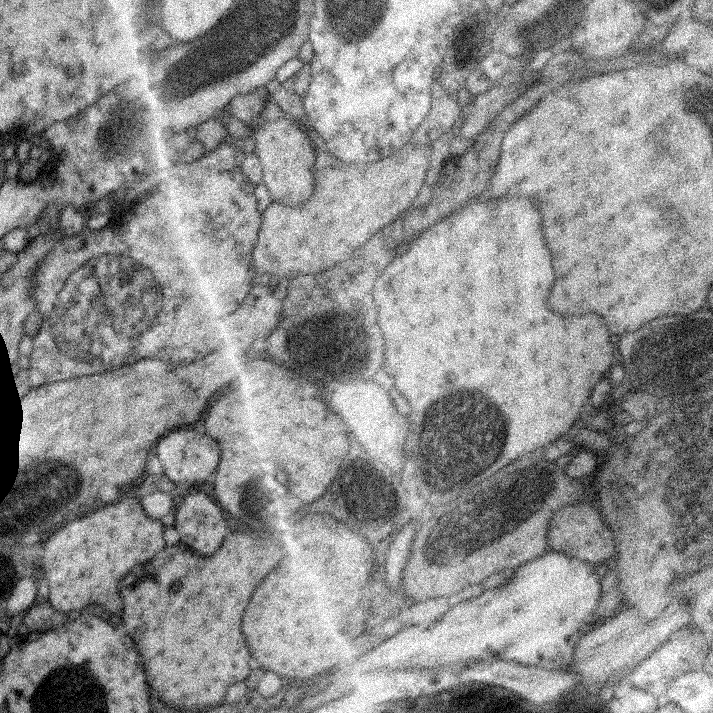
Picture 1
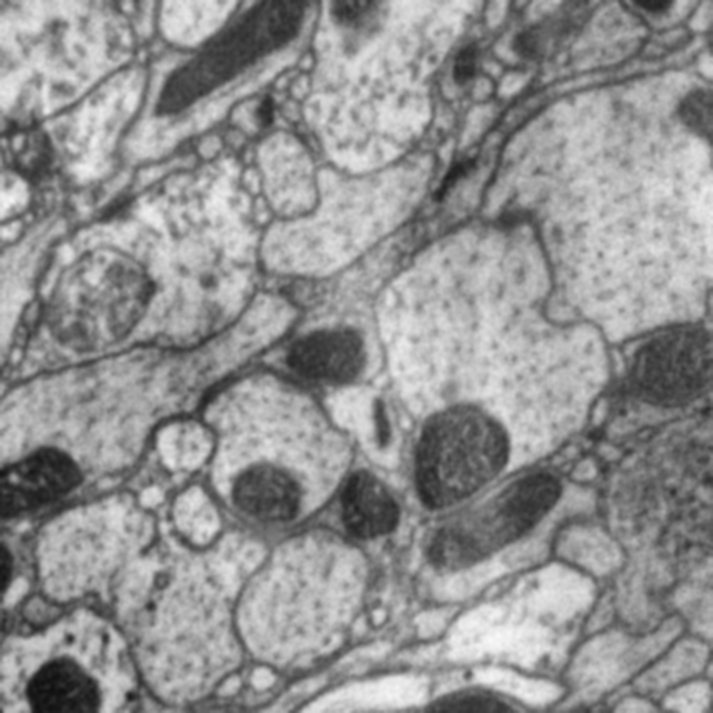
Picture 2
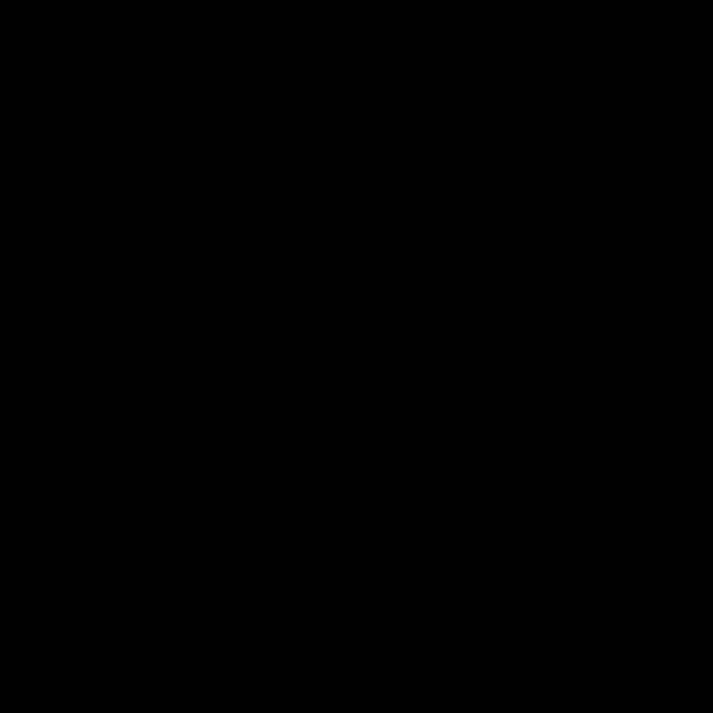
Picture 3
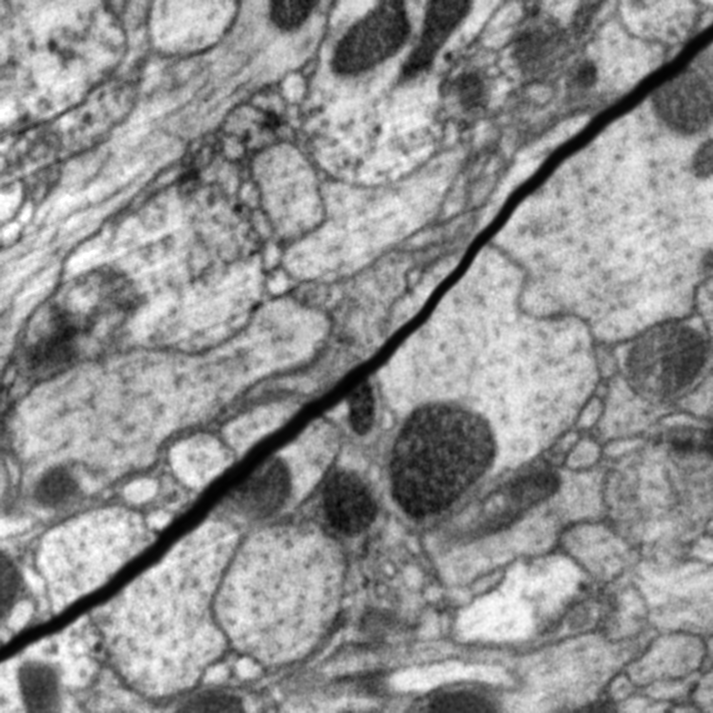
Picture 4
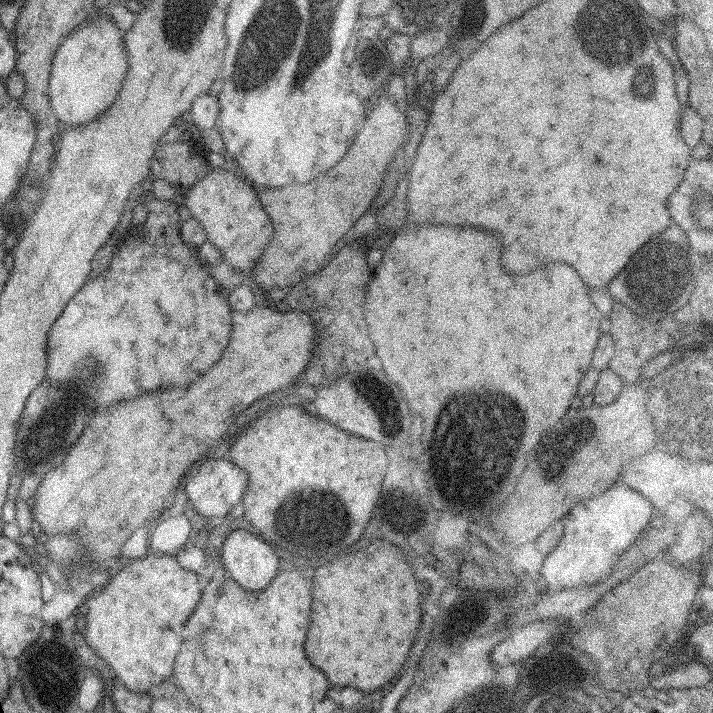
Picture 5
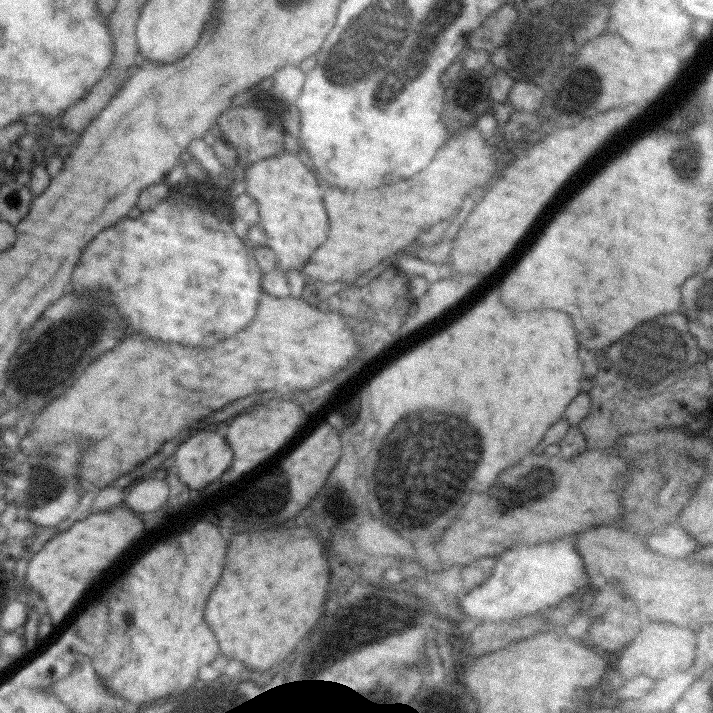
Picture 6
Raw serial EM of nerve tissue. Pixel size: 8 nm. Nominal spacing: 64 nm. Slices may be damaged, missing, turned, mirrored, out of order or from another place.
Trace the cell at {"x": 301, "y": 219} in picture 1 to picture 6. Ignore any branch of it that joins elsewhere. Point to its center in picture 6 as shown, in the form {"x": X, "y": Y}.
{"x": 365, "y": 226}

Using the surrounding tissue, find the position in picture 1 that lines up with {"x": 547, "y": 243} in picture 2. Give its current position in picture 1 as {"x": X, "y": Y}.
{"x": 544, "y": 234}

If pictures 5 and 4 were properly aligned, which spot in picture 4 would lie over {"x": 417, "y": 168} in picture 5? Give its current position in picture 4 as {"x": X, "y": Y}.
{"x": 480, "y": 207}

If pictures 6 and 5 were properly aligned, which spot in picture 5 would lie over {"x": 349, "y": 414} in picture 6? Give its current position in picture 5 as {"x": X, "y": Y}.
{"x": 388, "y": 426}

